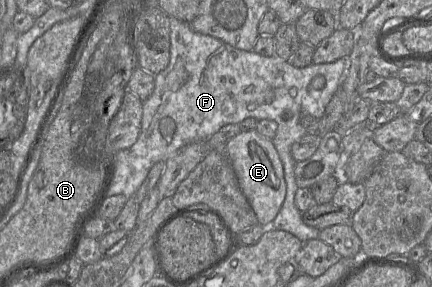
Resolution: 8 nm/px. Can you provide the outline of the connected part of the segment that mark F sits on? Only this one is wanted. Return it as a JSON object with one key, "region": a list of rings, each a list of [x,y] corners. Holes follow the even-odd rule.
{"region":[[[169,17],[169,27],[169,63],[155,75],[154,91],[143,101],[141,131],[137,141],[131,147],[116,152],[115,157],[109,161],[104,201],[114,195],[122,194],[127,198],[133,196],[155,163],[167,161],[190,143],[207,141],[227,124],[239,124],[247,118],[258,121],[269,119],[278,125],[272,143],[283,164],[286,196],[272,226],[268,228],[287,231],[302,242],[318,239],[320,230],[305,224],[302,212],[295,205],[298,185],[291,146],[308,134],[300,123],[302,113],[318,119],[323,117],[326,106],[347,74],[348,58],[297,68],[276,55],[262,56],[252,50],[237,49],[216,37],[198,33],[191,28],[190,23],[175,17]],[[316,76],[325,78],[325,86],[320,90],[311,86]]]}

